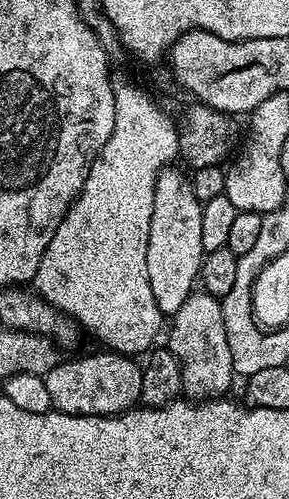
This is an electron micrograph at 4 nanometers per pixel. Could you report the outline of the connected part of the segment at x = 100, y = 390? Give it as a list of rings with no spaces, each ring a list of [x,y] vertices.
[[[114,351],[87,353],[72,361],[60,360],[53,371],[43,378],[49,390],[52,410],[69,415],[93,415],[94,417],[116,417],[136,408],[141,401],[141,375],[143,365],[134,356]]]

